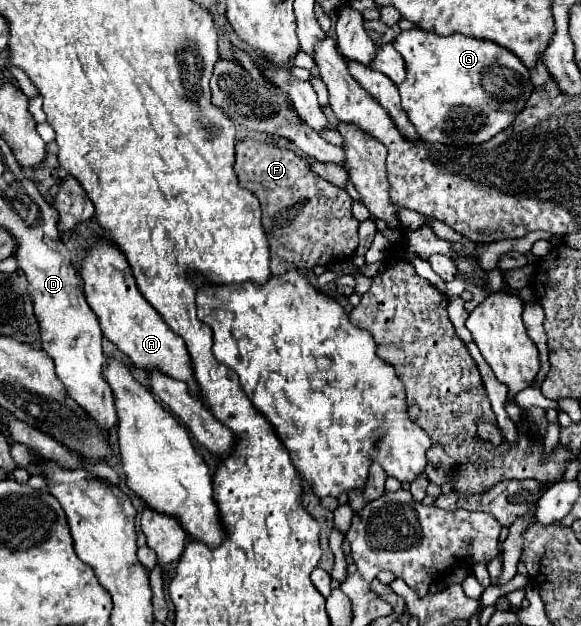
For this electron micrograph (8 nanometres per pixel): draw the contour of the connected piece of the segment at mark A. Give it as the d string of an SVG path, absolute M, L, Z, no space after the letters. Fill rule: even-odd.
M107 240L97 242L91 248L89 256L83 260L81 278L83 278L85 298L91 310L95 312L95 316L99 318L103 336L111 340L129 358L129 362L135 368L141 368L145 372L161 370L163 374L169 374L175 380L183 380L187 382L193 398L203 400L185 342L181 340L181 336L173 334L173 330L169 330L169 326L163 322L157 310L153 310L153 306L145 302L145 298L135 286L135 278L131 274L125 256L121 256L121 250L117 250L117 246L109 244Z

